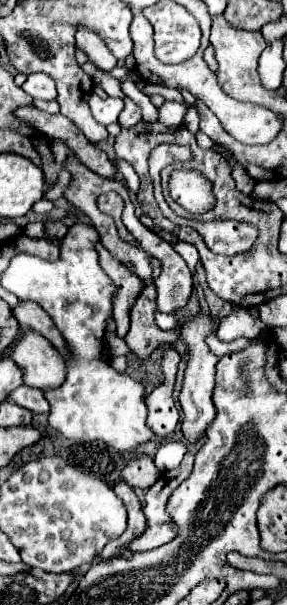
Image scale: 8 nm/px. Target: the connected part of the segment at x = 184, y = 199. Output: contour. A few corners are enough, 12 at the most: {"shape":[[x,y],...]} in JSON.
{"shape":[[175,170],[169,190],[189,213],[215,202],[211,184],[195,170]]}

